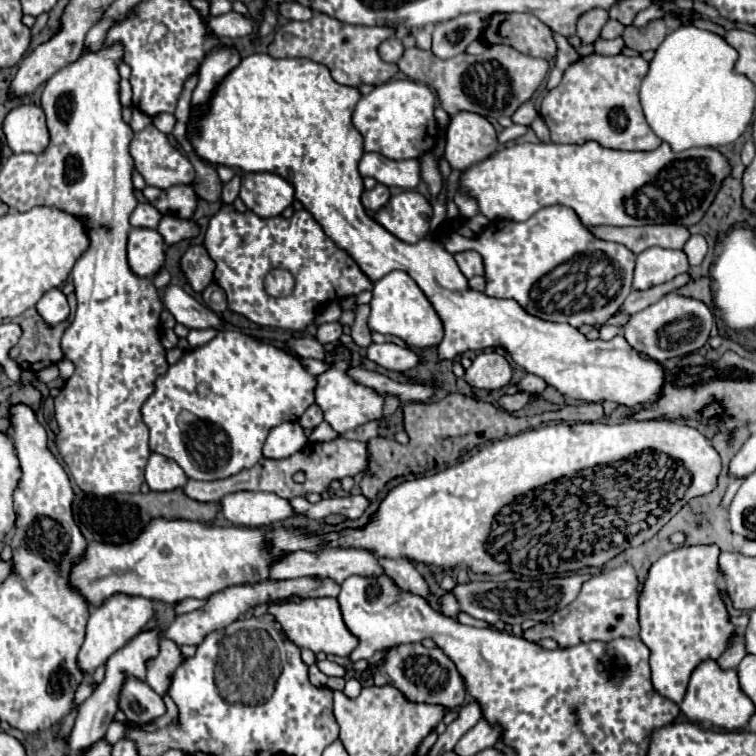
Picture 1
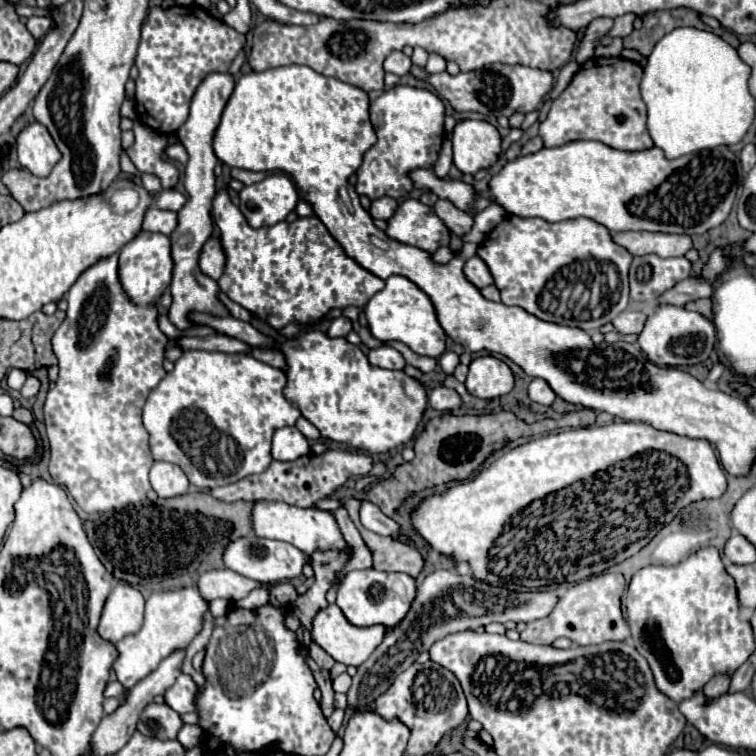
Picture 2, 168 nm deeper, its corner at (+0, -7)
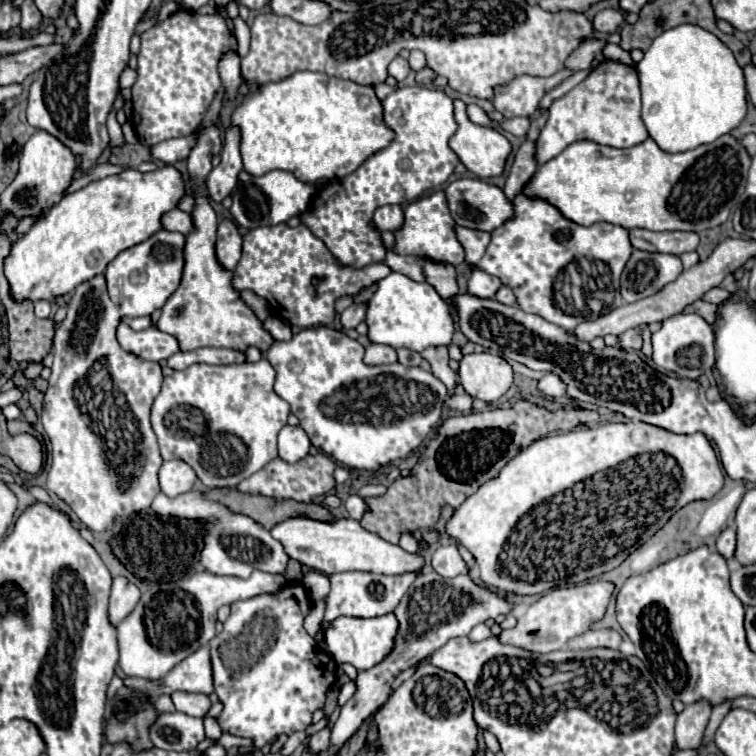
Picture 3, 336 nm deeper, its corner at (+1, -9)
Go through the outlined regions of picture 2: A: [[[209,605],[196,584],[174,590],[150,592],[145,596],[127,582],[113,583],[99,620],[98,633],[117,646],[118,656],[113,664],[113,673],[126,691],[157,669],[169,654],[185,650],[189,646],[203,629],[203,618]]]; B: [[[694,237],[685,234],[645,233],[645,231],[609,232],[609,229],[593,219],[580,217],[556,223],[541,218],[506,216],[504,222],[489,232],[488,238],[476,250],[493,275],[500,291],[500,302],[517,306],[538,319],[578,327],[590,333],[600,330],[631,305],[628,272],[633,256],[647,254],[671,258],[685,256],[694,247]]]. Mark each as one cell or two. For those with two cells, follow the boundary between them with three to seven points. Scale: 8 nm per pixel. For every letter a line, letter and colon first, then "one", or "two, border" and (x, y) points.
A: two, border (146, 596), (143, 605), (142, 624), (135, 632), (123, 636), (116, 644)
B: two, border (612, 232), (611, 237), (633, 255)

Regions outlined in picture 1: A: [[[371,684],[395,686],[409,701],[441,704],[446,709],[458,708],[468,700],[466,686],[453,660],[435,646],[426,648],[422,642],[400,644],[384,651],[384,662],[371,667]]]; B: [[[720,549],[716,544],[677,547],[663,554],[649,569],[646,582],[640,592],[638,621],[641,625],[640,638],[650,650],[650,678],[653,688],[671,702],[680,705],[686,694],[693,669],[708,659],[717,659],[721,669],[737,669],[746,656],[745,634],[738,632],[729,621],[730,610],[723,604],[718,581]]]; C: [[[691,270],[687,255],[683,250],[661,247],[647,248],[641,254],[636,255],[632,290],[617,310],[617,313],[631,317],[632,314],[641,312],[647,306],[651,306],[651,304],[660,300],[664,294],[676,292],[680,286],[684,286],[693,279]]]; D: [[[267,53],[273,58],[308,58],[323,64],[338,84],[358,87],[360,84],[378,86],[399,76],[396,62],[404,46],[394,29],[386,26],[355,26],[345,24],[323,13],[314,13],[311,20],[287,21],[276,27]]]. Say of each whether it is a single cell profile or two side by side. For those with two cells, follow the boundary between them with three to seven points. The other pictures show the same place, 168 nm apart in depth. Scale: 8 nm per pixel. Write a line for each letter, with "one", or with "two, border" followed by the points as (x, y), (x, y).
A: one
B: two, border (737, 630), (729, 638), (727, 646), (717, 659)
C: two, border (690, 272), (681, 273), (668, 281), (653, 285), (647, 289), (632, 289)
D: two, border (395, 34), (389, 35), (377, 47), (377, 53), (383, 60), (395, 63)

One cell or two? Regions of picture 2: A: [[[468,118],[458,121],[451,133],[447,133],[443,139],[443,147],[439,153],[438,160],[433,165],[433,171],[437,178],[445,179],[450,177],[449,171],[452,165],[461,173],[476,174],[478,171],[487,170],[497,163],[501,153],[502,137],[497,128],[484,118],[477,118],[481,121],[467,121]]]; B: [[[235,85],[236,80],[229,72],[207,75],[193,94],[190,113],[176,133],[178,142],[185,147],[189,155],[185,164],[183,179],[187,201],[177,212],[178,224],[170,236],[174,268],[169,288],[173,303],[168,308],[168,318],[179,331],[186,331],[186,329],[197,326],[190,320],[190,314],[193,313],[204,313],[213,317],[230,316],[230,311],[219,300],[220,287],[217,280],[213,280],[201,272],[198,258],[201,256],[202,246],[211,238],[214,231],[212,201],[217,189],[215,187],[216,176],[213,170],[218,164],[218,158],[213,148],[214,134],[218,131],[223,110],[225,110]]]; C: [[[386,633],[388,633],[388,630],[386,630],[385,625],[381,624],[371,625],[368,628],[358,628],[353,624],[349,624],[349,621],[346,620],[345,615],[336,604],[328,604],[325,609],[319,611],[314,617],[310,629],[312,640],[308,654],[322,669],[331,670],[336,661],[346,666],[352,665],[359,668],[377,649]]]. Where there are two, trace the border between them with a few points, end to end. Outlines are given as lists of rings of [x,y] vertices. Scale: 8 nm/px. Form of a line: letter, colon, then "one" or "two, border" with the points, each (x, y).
A: two, border (452, 131), (451, 160), (454, 164)
B: one
C: two, border (311, 640), (317, 643), (335, 661)

